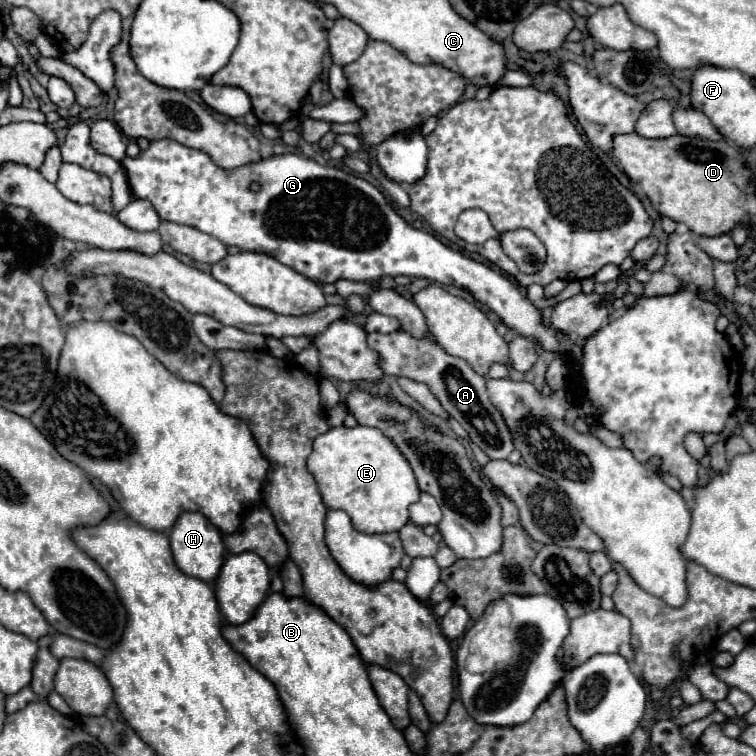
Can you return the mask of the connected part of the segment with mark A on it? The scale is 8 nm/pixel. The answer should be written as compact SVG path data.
M408 331L394 333L368 333L368 347L380 353L382 369L386 375L406 377L430 387L430 391L440 399L444 409L470 433L470 439L490 457L490 459L506 459L512 449L512 433L504 423L502 413L490 403L486 391L486 379L478 375L464 359L446 353L434 339L420 337L416 339Z

